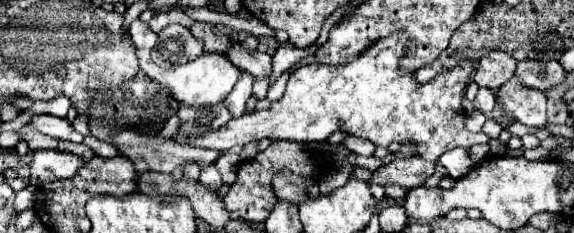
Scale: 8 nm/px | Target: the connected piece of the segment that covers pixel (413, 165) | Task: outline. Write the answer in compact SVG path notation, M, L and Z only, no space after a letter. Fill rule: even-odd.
M412 156L412 158L396 158L392 160L388 166L376 170L370 178L372 184L398 184L406 190L418 188L426 182L428 176L434 174L434 162L428 162L420 156Z

